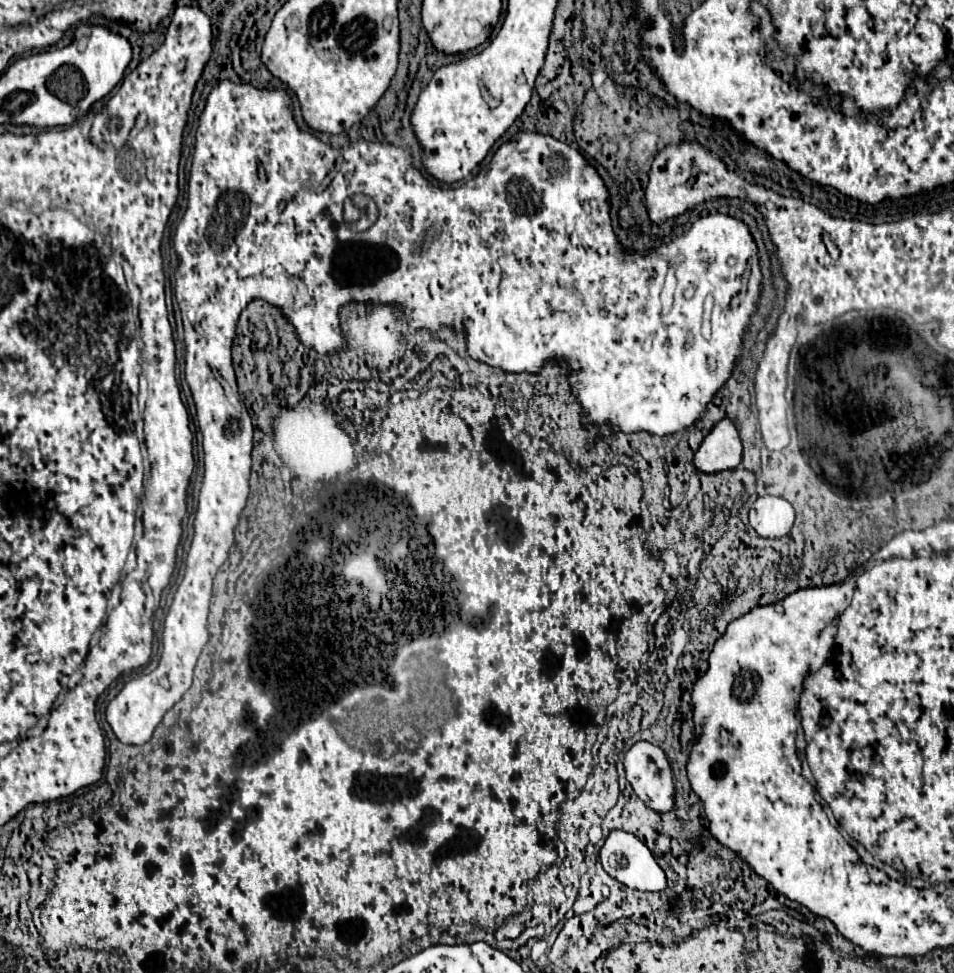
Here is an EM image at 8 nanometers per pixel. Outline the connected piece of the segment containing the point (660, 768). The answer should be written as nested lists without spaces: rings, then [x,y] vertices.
[[[639,741],[625,755],[625,773],[635,795],[653,811],[673,809],[673,773],[665,753],[653,743]]]

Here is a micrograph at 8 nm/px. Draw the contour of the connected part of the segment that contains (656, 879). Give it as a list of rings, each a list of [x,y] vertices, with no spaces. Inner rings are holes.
[[[611,831],[609,837],[605,839],[605,845],[601,847],[601,863],[603,869],[617,879],[619,883],[631,887],[631,889],[639,889],[639,891],[663,891],[667,881],[665,881],[665,873],[663,869],[657,865],[657,861],[653,859],[651,851],[645,847],[645,843],[641,843],[635,835],[625,833],[625,831]]]

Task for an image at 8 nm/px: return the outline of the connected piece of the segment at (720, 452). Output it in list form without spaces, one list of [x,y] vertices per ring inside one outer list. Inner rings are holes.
[[[721,419],[713,431],[703,439],[699,451],[695,453],[695,467],[701,473],[721,473],[733,471],[741,465],[741,439],[735,425],[729,419]]]

